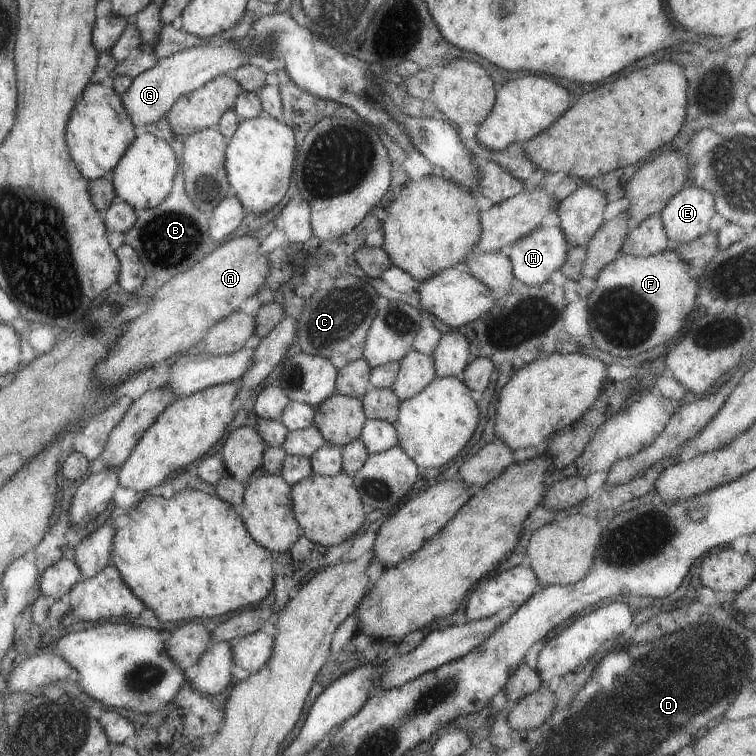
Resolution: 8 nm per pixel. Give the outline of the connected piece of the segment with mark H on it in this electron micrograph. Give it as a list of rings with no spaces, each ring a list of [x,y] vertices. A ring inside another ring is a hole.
[[[539,227],[533,232],[525,234],[507,246],[503,246],[499,251],[511,266],[511,274],[519,282],[531,287],[538,287],[547,282],[548,276],[555,270],[559,270],[567,258],[567,252],[571,250],[571,246],[567,244],[563,232],[555,227]]]

